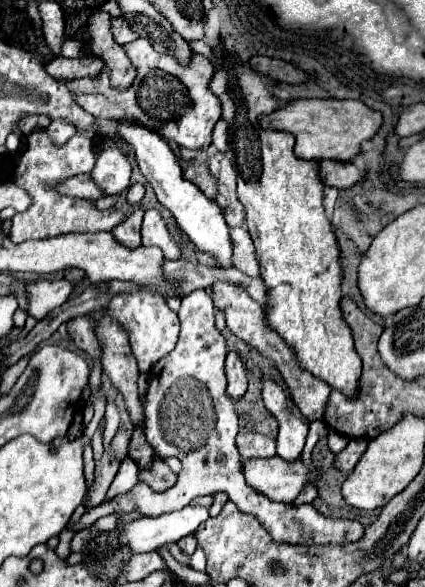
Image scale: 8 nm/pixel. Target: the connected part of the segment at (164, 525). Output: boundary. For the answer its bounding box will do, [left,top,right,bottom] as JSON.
[119,504,209,554]

